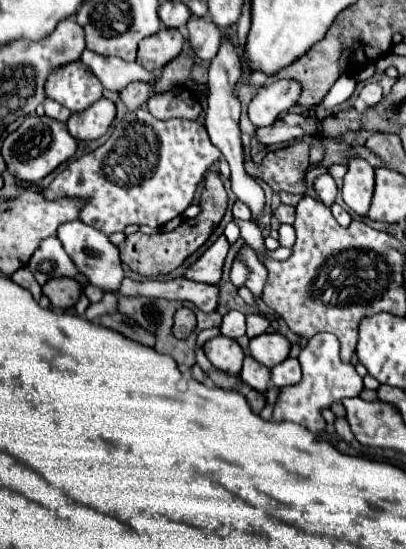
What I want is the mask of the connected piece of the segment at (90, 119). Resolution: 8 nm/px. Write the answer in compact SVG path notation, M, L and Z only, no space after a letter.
M99 99L83 113L75 113L67 121L69 133L79 141L91 141L101 137L115 117L115 105L109 99Z

